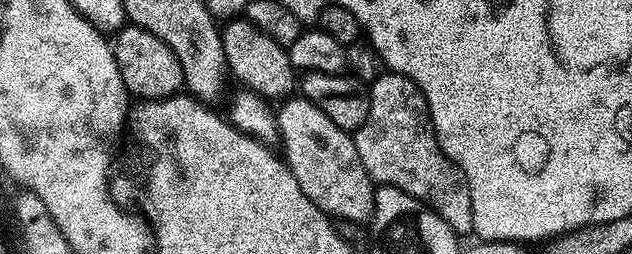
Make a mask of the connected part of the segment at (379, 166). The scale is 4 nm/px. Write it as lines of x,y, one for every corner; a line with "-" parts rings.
385,73
368,87
368,100
370,113
366,113
366,121
355,131
354,138
358,157
362,157
362,165
373,184
402,189
402,193
431,207
457,236
471,236
474,209
468,182
438,145
426,97
422,97
418,85
401,75

